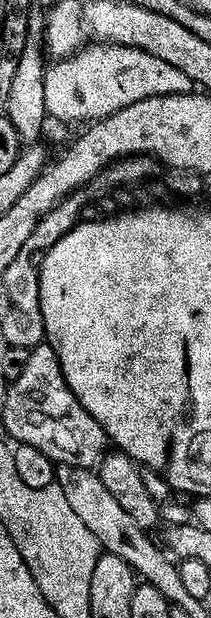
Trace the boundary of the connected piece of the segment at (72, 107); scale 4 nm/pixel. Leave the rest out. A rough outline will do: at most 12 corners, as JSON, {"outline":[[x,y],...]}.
{"outline":[[93,44],[46,73],[48,116],[104,121],[193,92],[141,49]]}

